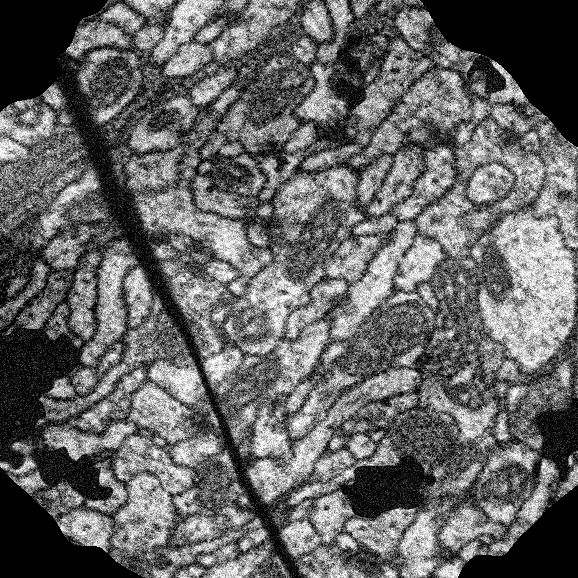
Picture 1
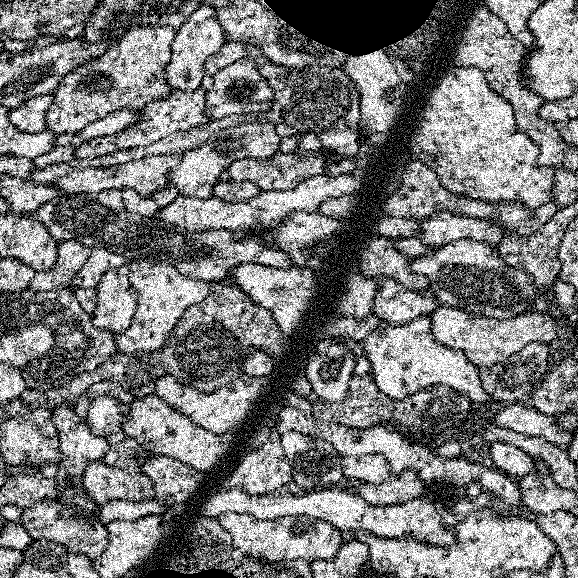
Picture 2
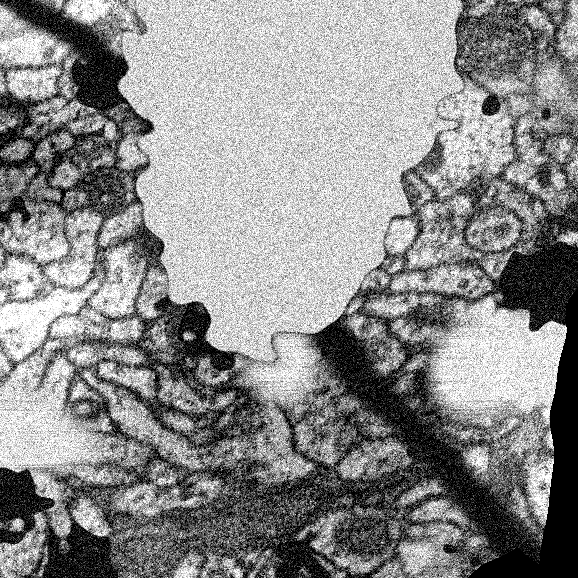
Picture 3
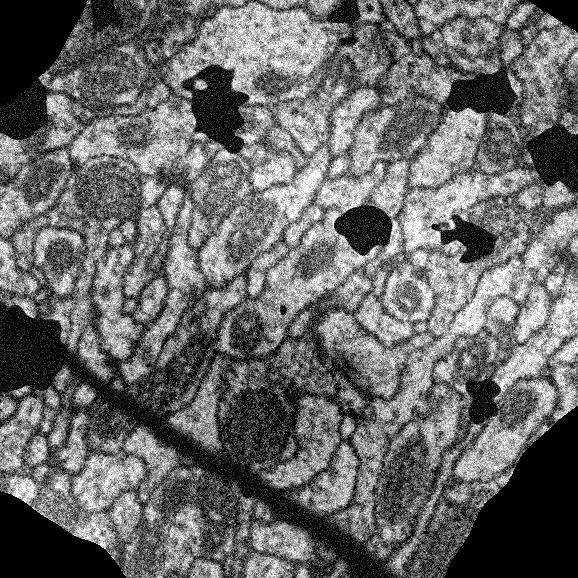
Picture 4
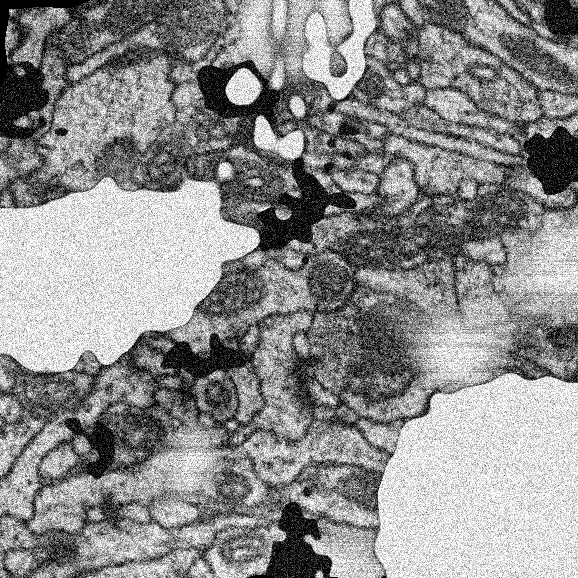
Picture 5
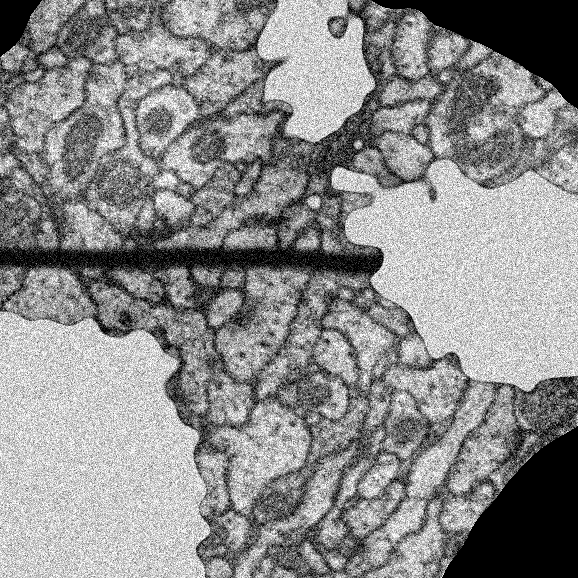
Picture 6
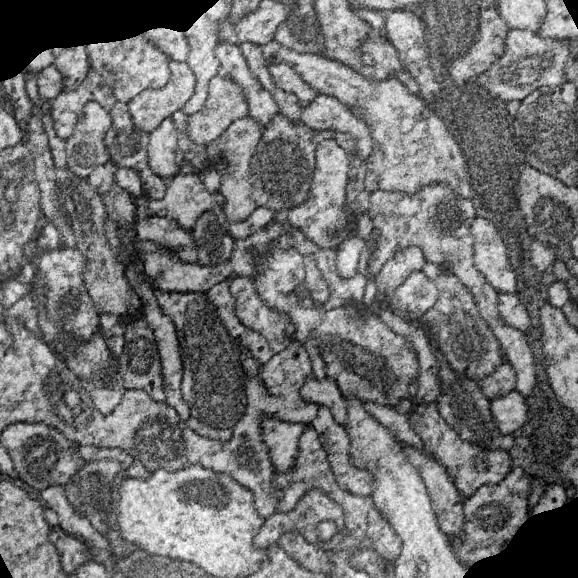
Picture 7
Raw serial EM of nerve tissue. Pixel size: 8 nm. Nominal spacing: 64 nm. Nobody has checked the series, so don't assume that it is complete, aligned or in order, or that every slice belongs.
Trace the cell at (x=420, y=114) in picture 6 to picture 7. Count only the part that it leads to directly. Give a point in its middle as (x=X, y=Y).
(x=165, y=156)

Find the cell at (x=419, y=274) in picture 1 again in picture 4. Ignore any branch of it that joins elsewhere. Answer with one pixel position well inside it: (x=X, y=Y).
(x=280, y=169)

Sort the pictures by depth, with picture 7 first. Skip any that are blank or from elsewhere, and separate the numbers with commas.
7, 3, 1, 5, 4, 2, 6

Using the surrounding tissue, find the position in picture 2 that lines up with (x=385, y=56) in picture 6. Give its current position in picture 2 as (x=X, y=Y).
(x=51, y=224)

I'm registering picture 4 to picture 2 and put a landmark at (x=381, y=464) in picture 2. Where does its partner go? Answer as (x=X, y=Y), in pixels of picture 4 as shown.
(x=507, y=301)

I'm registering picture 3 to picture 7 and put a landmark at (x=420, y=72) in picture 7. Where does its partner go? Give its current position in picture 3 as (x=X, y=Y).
(x=172, y=493)

